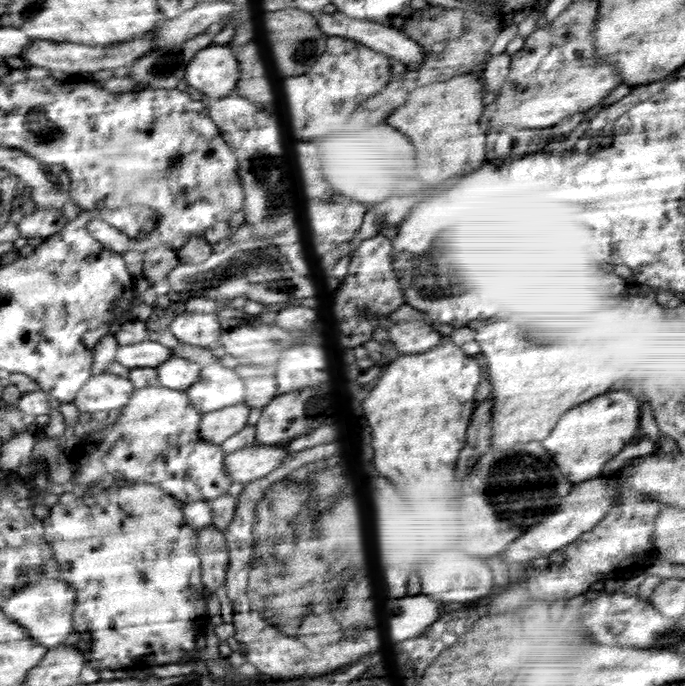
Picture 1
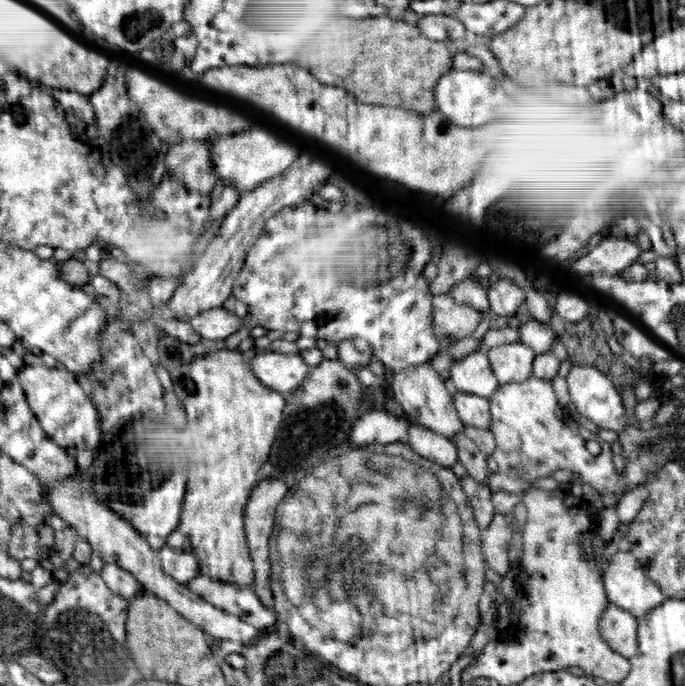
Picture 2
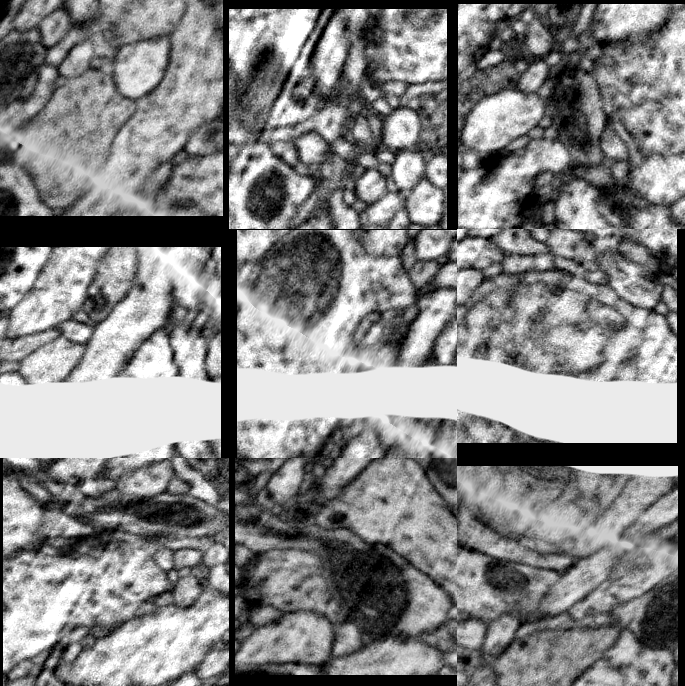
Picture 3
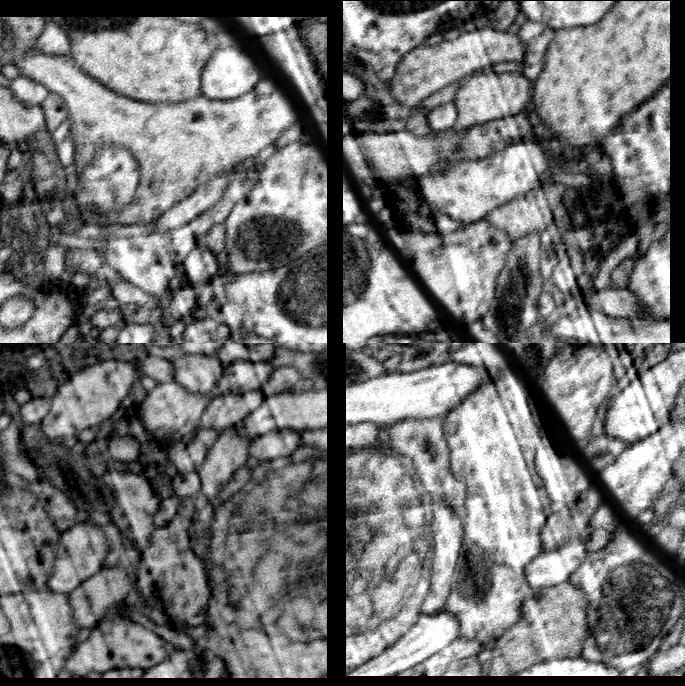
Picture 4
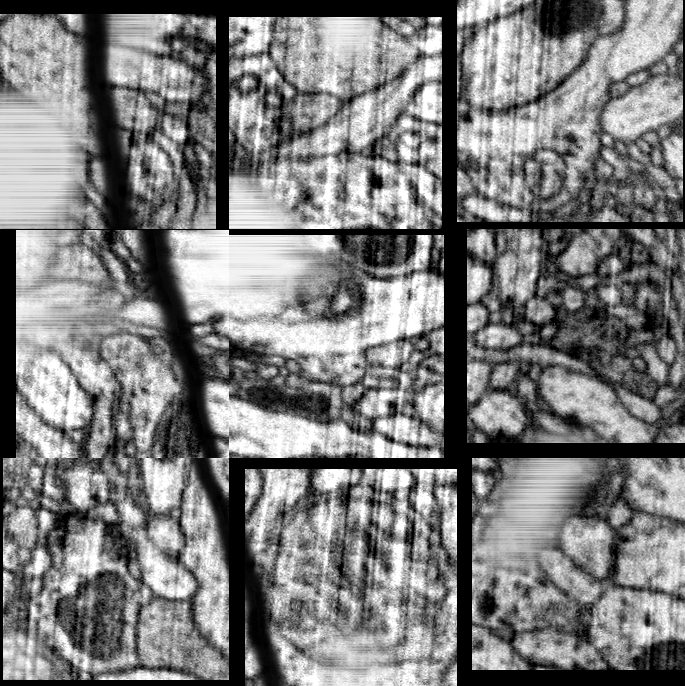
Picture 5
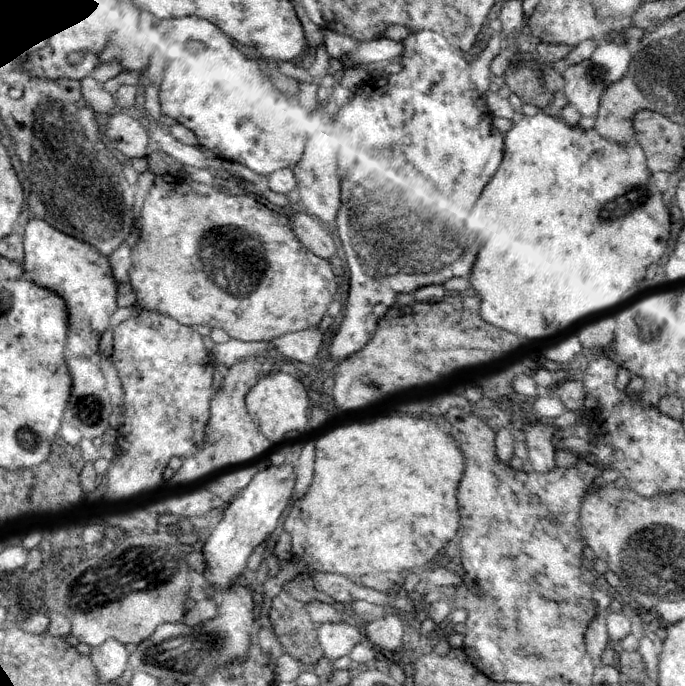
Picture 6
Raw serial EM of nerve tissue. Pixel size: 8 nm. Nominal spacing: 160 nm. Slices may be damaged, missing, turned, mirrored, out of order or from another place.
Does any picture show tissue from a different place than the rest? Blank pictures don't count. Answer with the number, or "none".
6

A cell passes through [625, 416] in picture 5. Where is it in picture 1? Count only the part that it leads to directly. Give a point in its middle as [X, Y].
[103, 393]

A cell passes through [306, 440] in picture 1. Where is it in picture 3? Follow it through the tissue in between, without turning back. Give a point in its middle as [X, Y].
[446, 348]

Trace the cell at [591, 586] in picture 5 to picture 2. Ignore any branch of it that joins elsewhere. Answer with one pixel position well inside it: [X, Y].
[619, 628]

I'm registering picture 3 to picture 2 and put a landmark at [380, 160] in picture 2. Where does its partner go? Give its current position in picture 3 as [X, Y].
[156, 156]

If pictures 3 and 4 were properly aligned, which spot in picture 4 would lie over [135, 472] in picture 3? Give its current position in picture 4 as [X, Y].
[493, 190]

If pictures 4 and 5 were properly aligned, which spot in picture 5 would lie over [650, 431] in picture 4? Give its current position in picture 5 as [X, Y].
[68, 428]

